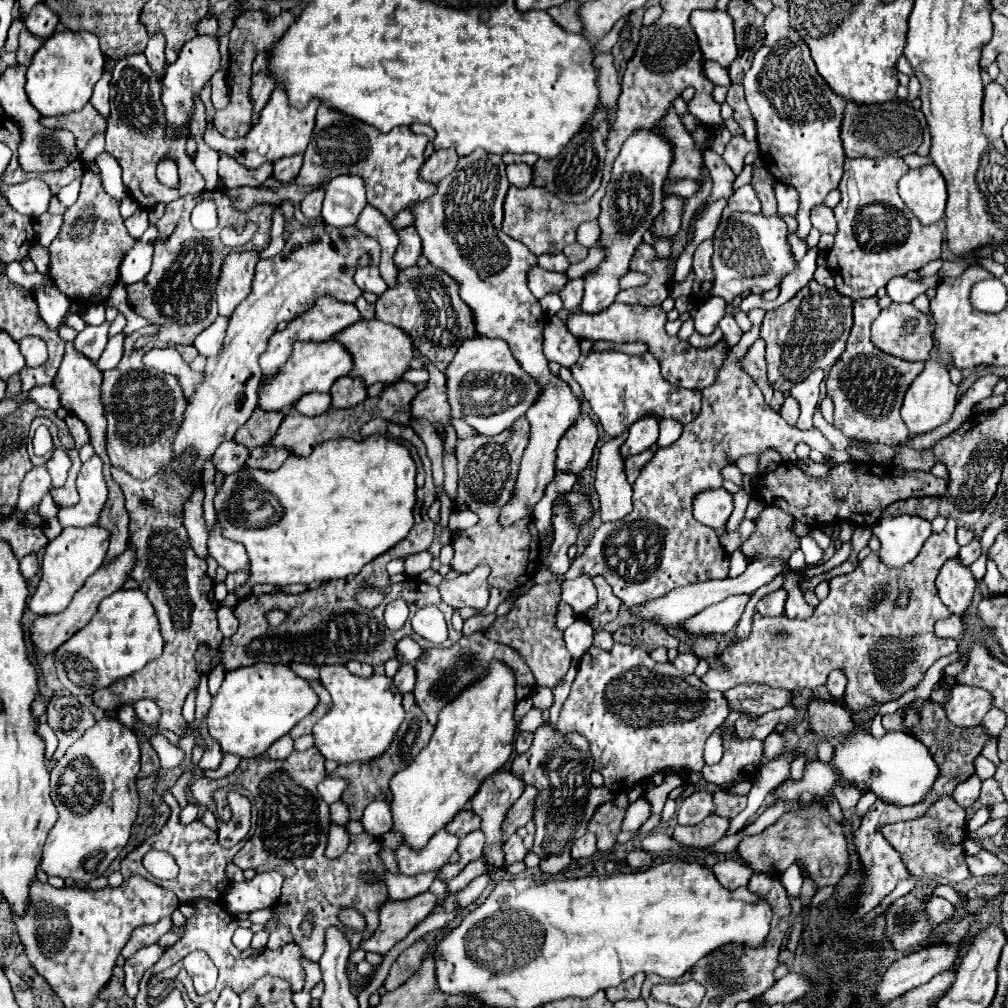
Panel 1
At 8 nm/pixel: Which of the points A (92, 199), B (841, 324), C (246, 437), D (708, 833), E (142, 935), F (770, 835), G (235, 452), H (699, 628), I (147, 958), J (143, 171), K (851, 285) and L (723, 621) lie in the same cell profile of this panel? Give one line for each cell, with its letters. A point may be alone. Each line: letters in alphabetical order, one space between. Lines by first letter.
A
B
C
D
E
F
G
H L
I
J
K

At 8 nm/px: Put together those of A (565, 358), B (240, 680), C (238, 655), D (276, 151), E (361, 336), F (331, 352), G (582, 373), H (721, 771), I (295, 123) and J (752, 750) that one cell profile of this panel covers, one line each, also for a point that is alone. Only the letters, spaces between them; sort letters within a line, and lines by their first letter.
A
B
C
D I
E
F
G
H J

